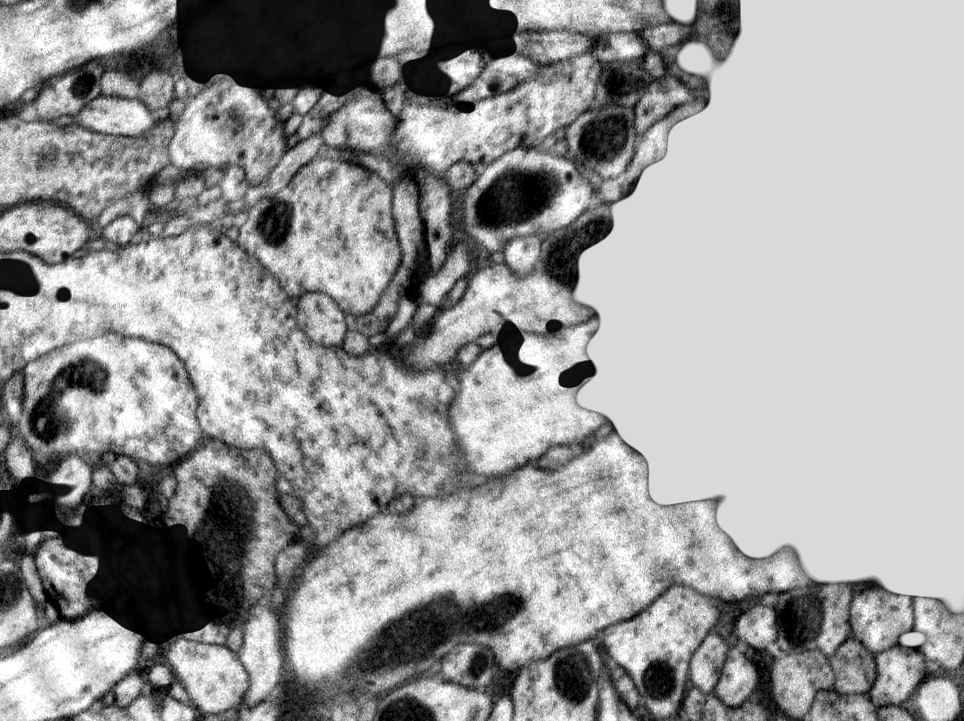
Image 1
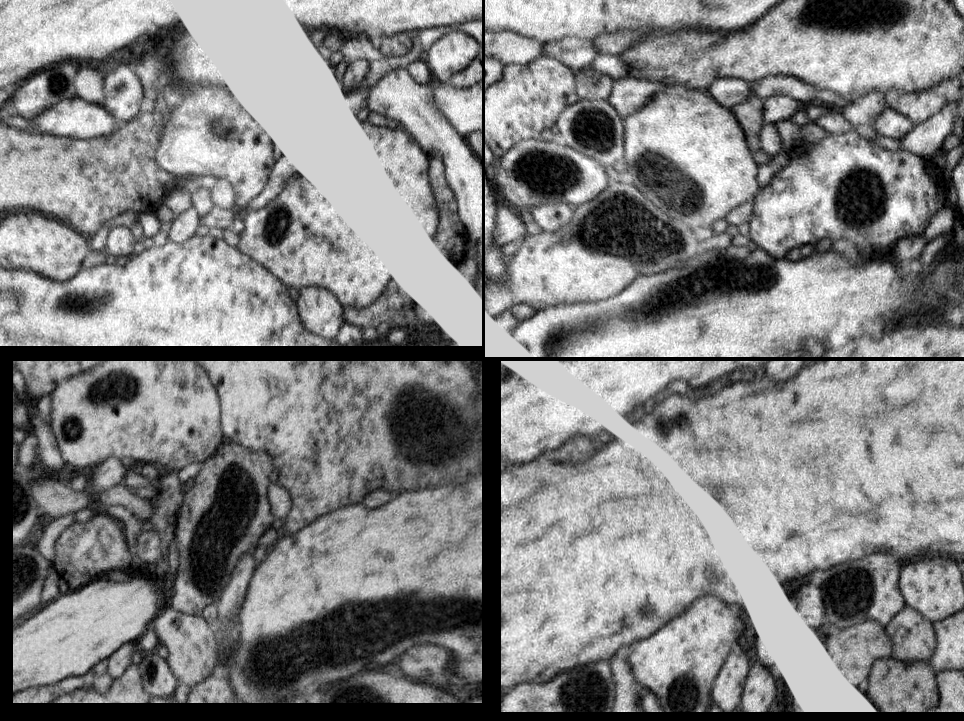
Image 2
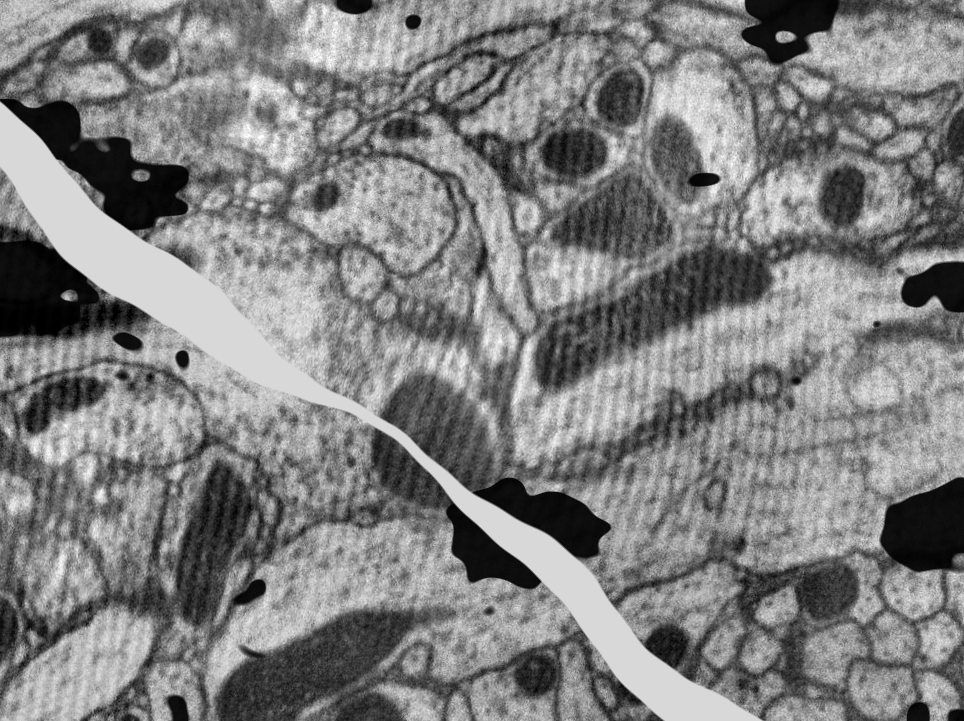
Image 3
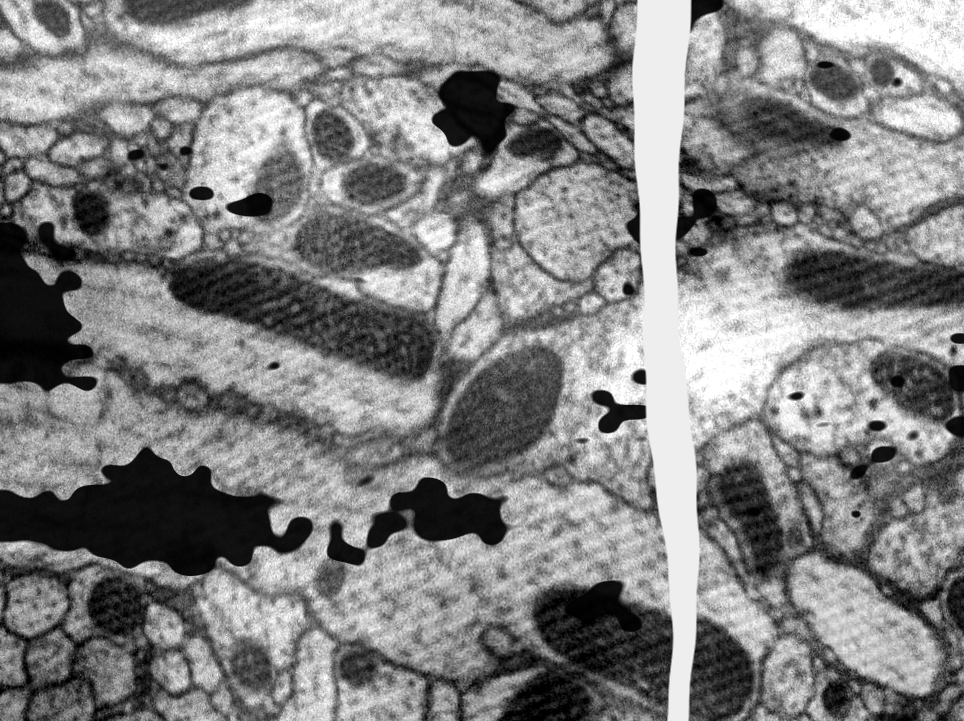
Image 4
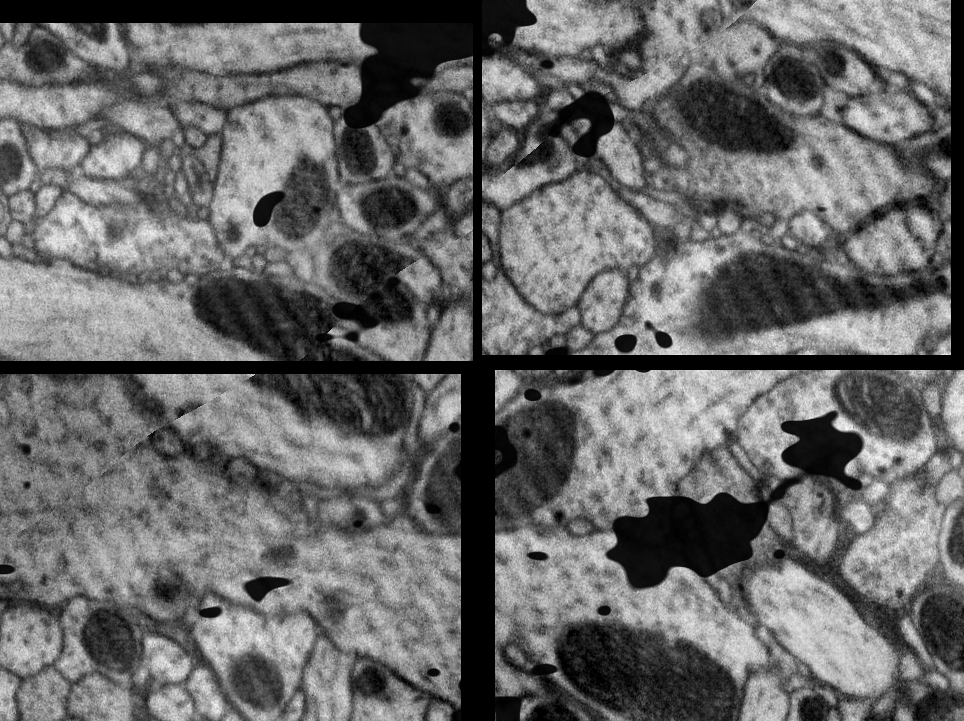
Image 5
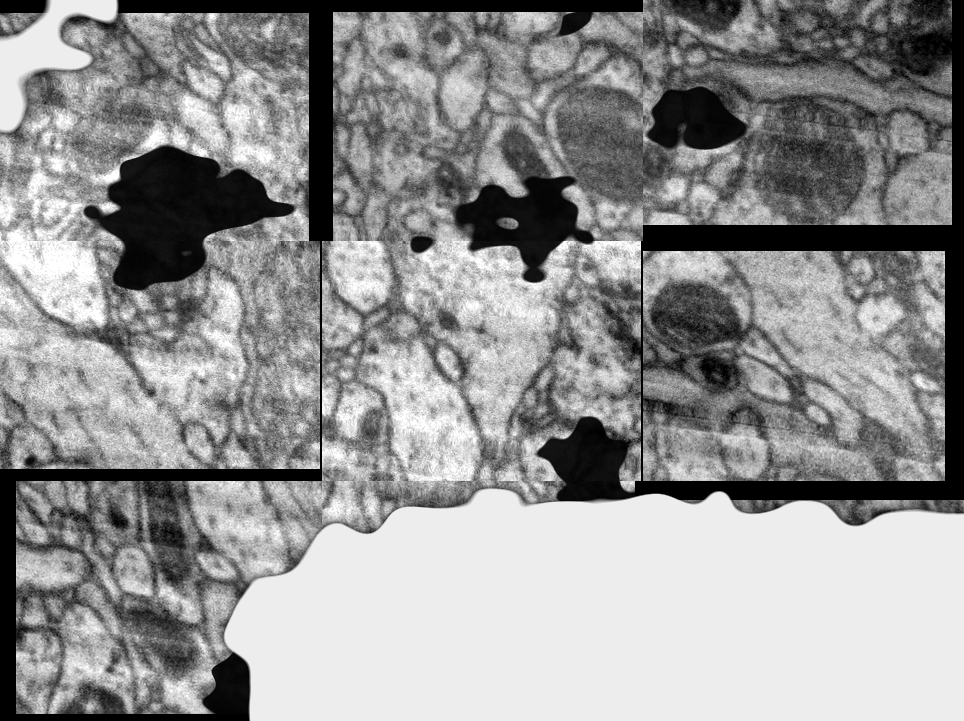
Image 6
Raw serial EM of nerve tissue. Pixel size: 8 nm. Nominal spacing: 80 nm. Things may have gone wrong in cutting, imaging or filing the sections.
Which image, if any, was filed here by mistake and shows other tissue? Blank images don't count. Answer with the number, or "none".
6

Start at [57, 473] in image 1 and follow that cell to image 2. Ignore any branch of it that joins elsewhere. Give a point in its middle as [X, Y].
[110, 474]

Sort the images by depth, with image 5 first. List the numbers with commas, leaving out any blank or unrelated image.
5, 4, 3, 2, 1

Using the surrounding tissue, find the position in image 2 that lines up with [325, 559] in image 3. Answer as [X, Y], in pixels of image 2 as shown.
[330, 548]

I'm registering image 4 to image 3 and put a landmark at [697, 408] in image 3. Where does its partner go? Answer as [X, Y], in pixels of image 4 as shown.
[274, 402]

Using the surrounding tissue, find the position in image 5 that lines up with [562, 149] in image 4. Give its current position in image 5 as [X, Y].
[565, 158]

